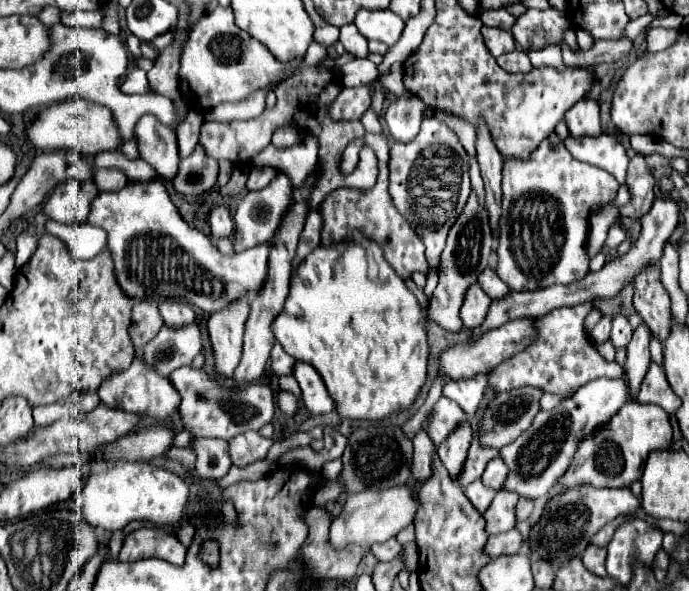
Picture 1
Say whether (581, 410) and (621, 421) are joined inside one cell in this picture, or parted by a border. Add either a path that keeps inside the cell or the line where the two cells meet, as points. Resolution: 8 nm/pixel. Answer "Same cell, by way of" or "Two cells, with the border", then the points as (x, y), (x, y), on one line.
Two cells, with the border (577, 450), (584, 438), (593, 434), (598, 428), (605, 426), (605, 423), (608, 423), (609, 419), (612, 419), (612, 416), (626, 402), (631, 401)

